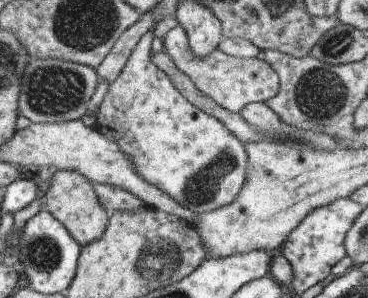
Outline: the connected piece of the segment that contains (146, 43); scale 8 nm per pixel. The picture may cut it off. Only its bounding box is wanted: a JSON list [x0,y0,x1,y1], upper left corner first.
[95,27,247,213]

